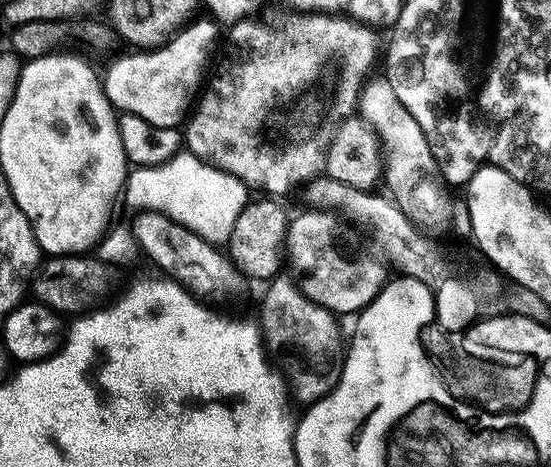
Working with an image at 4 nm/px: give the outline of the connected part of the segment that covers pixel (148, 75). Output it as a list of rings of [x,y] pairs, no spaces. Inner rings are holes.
[[[199,18],[188,24],[160,48],[135,50],[132,56],[113,61],[107,73],[104,71],[101,76],[103,92],[111,107],[120,113],[137,114],[137,118],[145,118],[145,122],[153,126],[179,128],[188,115],[189,105],[204,83],[203,67],[207,64],[207,55],[215,40],[216,21],[206,19]]]

